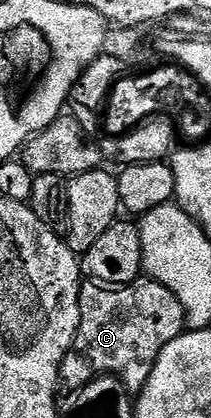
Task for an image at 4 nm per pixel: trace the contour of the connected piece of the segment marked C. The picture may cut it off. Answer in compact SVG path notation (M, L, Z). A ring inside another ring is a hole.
M138 279L120 287L82 280L79 327L73 346L61 364L60 384L76 391L96 377L117 377L136 395L147 383L163 347L186 329L185 312L179 299L155 280Z

